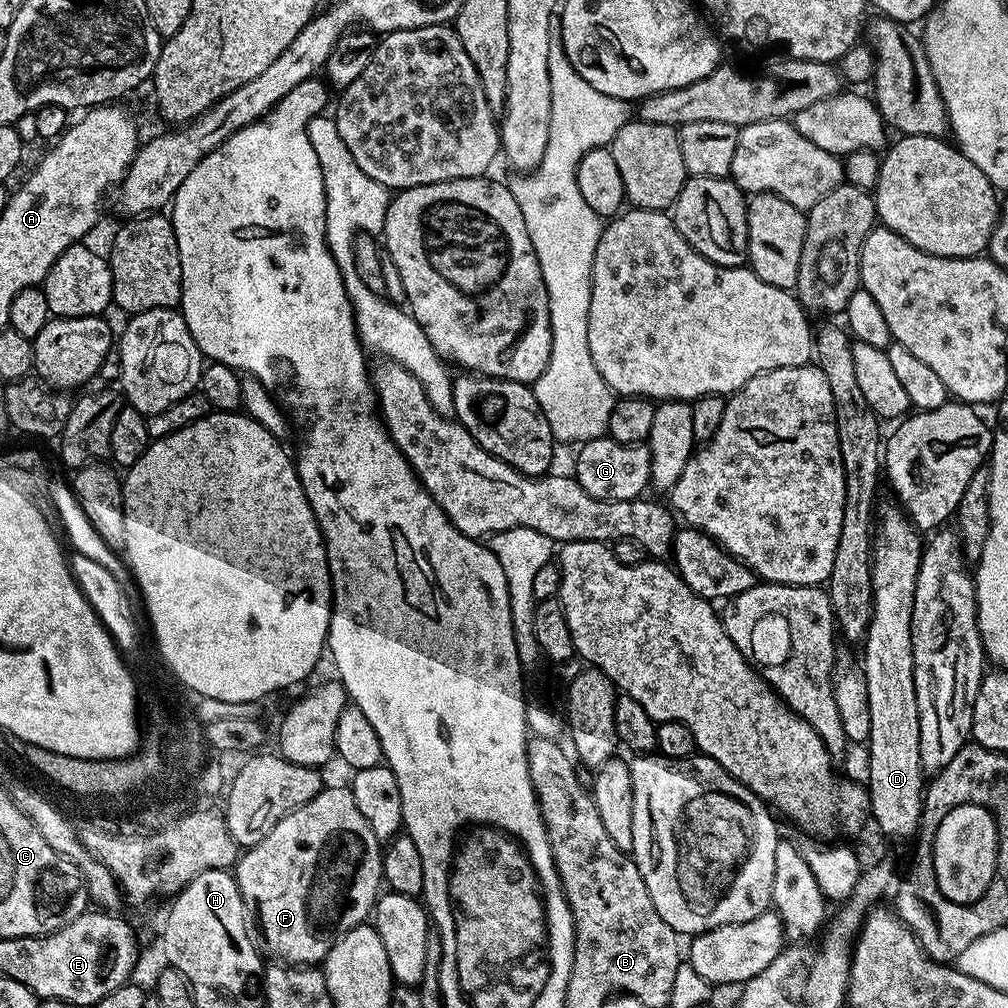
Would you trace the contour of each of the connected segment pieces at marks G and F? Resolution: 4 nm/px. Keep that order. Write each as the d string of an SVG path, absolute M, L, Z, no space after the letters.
M605 434L579 445L577 452L574 475L590 498L634 500L645 495L644 487L649 487L652 478L652 451L647 443L623 444Z
M348 786L325 787L310 802L286 814L262 842L247 849L234 865L244 910L258 936L260 931L263 951L293 966L319 965L341 936L369 919L382 892L383 874L382 841L370 830L366 818L362 818Z

